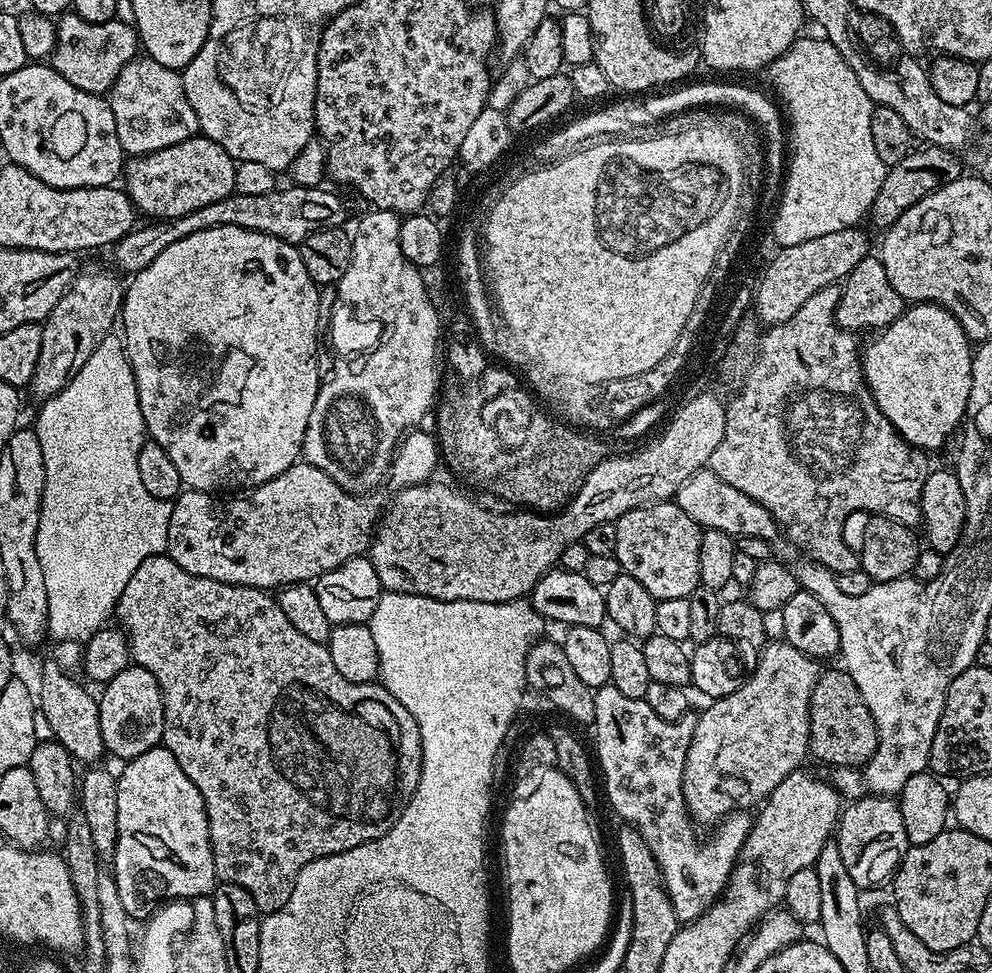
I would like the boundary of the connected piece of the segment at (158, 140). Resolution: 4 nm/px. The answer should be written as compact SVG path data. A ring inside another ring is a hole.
M137 58L122 66L106 99L114 114L118 142L122 142L129 157L166 150L200 132L194 106L190 106L190 98L186 98L183 75L175 68L162 66L162 62Z

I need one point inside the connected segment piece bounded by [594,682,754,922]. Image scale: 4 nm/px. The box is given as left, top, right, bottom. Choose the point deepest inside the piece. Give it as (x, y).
(645, 789)

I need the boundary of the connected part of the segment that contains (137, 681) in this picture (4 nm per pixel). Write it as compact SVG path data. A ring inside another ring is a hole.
M130 666L103 685L99 693L102 742L120 762L133 760L138 754L157 747L164 739L164 699L154 674L145 668Z

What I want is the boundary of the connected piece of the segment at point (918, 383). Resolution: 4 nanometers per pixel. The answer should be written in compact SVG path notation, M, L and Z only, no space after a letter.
M912 304L896 320L891 326L883 329L882 334L876 340L876 344L872 344L866 348L866 379L868 388L872 391L874 402L880 408L882 414L886 414L886 418L896 428L896 433L901 436L908 444L913 444L915 448L923 448L931 450L931 448L940 448L948 440L948 435L952 431L959 429L963 425L968 415L968 399L970 398L970 390L972 389L972 353L973 345L966 342L964 331L962 331L955 320L951 319L947 312L943 311L937 304Z

